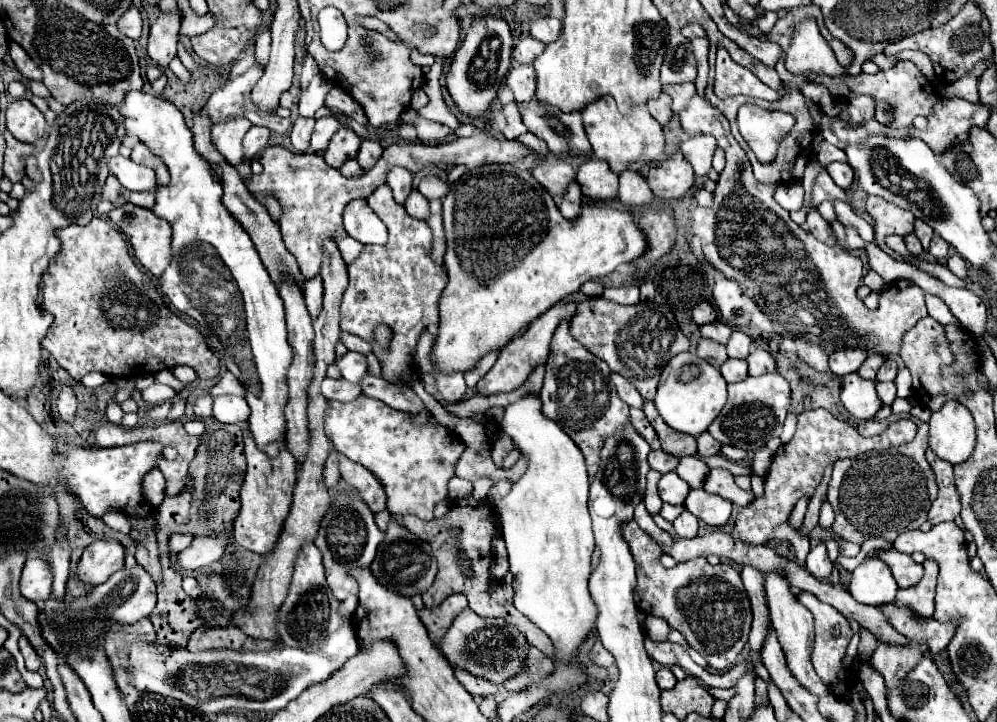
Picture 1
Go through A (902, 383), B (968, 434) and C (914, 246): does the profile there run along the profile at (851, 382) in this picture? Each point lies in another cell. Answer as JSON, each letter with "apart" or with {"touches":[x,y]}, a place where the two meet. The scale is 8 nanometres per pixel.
{"A":"apart","B":"apart","C":"apart"}

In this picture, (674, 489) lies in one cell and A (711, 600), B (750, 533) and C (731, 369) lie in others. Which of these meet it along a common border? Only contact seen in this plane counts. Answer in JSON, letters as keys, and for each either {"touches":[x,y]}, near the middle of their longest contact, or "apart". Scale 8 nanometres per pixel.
{"A":"apart","B":"apart","C":"apart"}

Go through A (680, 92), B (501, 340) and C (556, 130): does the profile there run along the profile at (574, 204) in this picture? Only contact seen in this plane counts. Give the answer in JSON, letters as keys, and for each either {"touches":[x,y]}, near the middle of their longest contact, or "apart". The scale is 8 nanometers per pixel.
{"A":"apart","B":{"touches":[567,217]},"C":"apart"}

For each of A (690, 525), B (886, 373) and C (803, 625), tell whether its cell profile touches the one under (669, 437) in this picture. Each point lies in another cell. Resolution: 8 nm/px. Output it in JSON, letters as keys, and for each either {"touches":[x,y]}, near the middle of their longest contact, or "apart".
{"A":"apart","B":"apart","C":"apart"}

